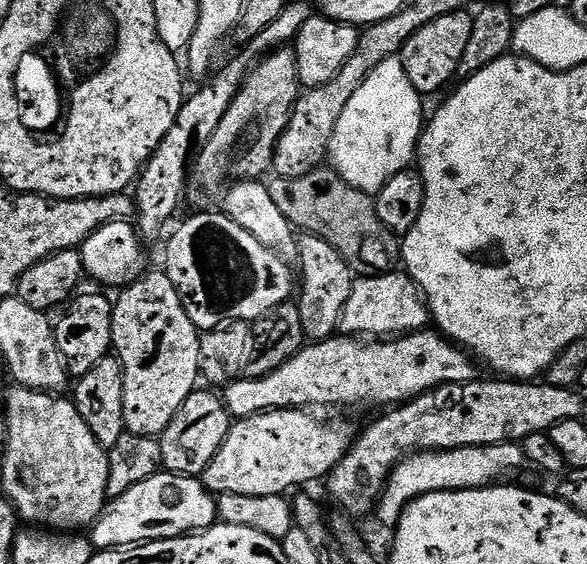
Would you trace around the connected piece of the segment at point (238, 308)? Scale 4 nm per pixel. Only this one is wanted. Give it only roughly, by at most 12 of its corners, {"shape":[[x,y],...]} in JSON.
{"shape":[[224,213],[193,215],[165,247],[202,332],[263,317],[295,275]]}

